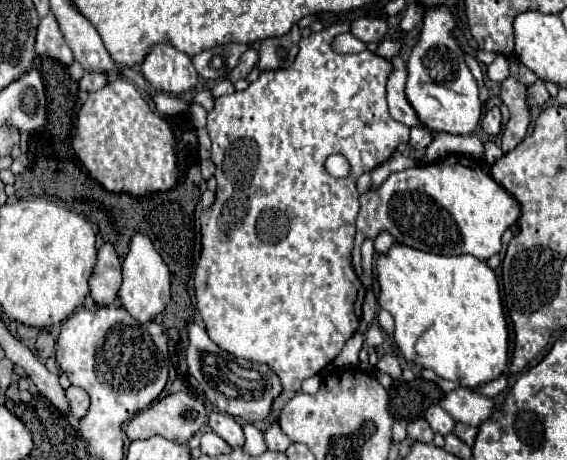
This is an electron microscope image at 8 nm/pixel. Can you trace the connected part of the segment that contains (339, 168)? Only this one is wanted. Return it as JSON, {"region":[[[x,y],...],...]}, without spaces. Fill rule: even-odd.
{"region":[[[334,154],[328,157],[325,162],[325,168],[328,173],[334,177],[346,177],[350,173],[348,161],[340,154]]]}

